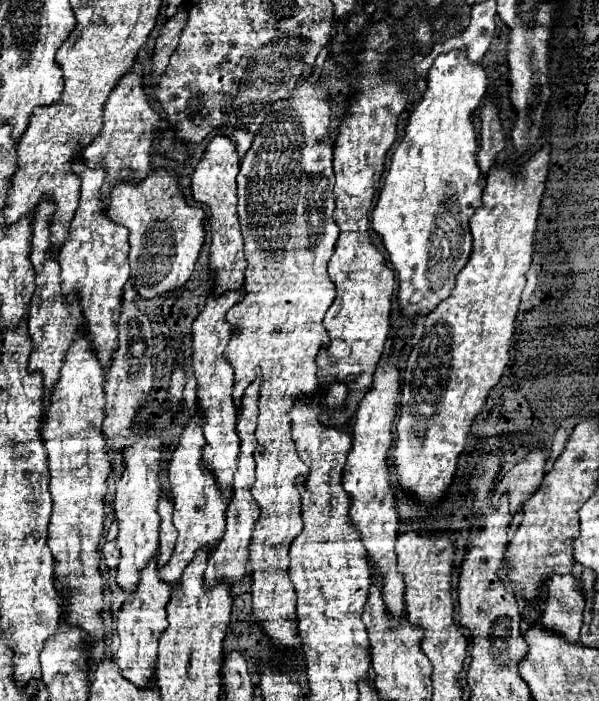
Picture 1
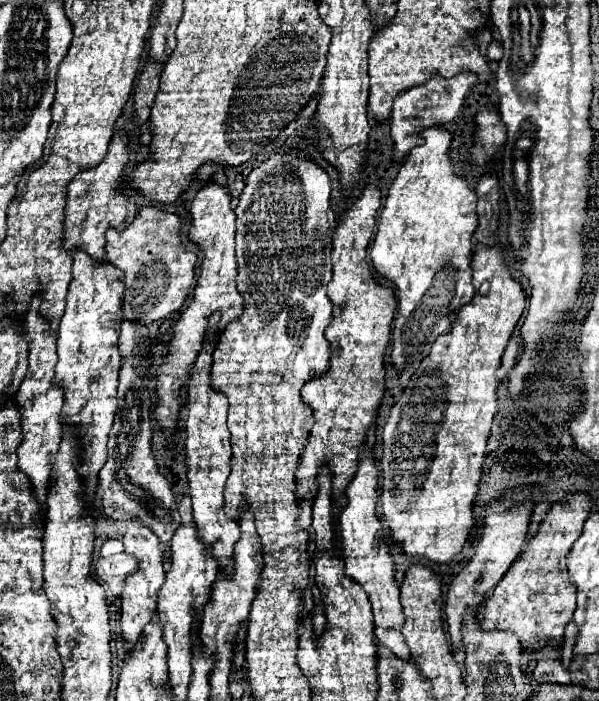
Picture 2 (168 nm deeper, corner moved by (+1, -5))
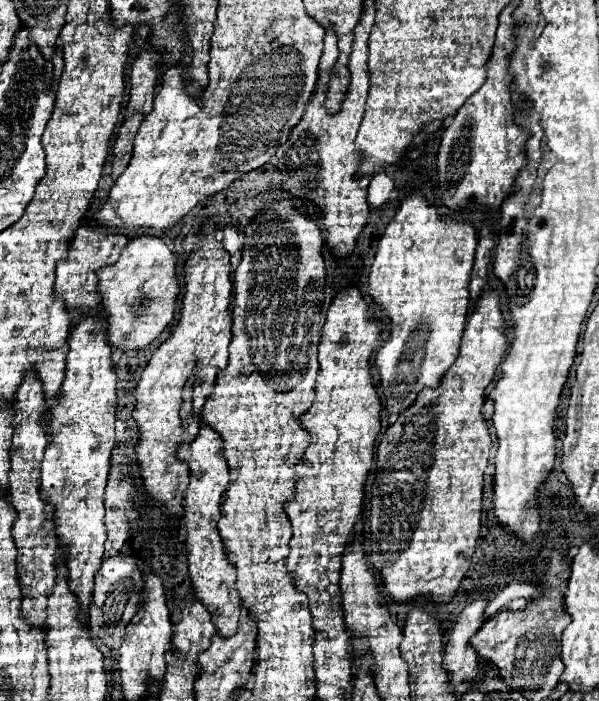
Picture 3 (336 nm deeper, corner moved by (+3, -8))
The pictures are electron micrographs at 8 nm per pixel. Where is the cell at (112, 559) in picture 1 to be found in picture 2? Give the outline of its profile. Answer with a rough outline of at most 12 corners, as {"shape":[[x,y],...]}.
{"shape":[[128,553],[98,559],[96,577],[112,599],[122,597],[124,581],[138,569]]}

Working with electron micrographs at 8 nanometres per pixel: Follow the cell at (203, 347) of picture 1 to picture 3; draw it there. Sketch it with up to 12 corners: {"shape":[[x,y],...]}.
{"shape":[[200,422],[178,448],[194,594],[220,636],[240,618],[234,564],[218,536],[228,488],[222,436]]}

